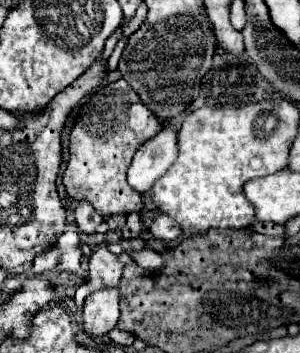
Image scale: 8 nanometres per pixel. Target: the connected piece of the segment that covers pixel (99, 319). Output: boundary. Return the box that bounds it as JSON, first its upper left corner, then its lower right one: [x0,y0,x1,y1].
[84,289,120,337]

